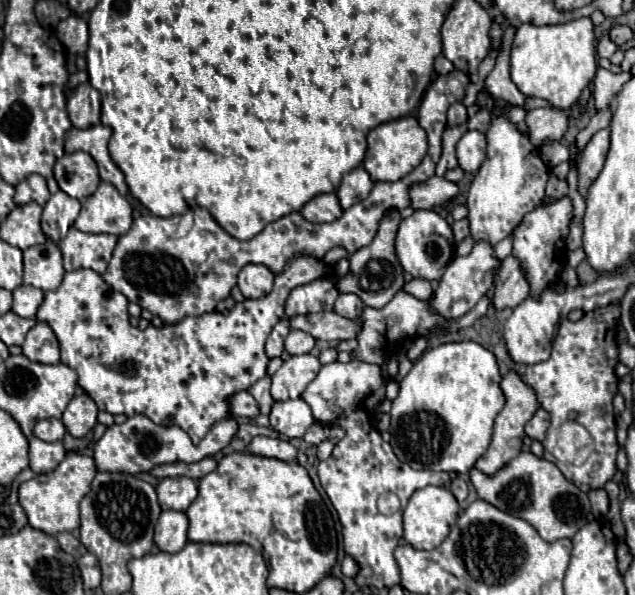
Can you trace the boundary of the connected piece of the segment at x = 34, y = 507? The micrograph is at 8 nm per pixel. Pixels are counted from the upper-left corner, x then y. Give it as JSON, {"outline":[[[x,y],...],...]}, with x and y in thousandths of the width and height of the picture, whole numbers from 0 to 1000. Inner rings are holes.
{"outline":[[[110,758],[104,771],[79,795],[79,802],[54,802],[28,818],[28,842],[41,859],[44,882],[69,892],[72,899],[91,899],[98,892],[117,892],[126,886],[126,842],[142,825],[142,808],[151,798],[148,771],[129,761]]]}

